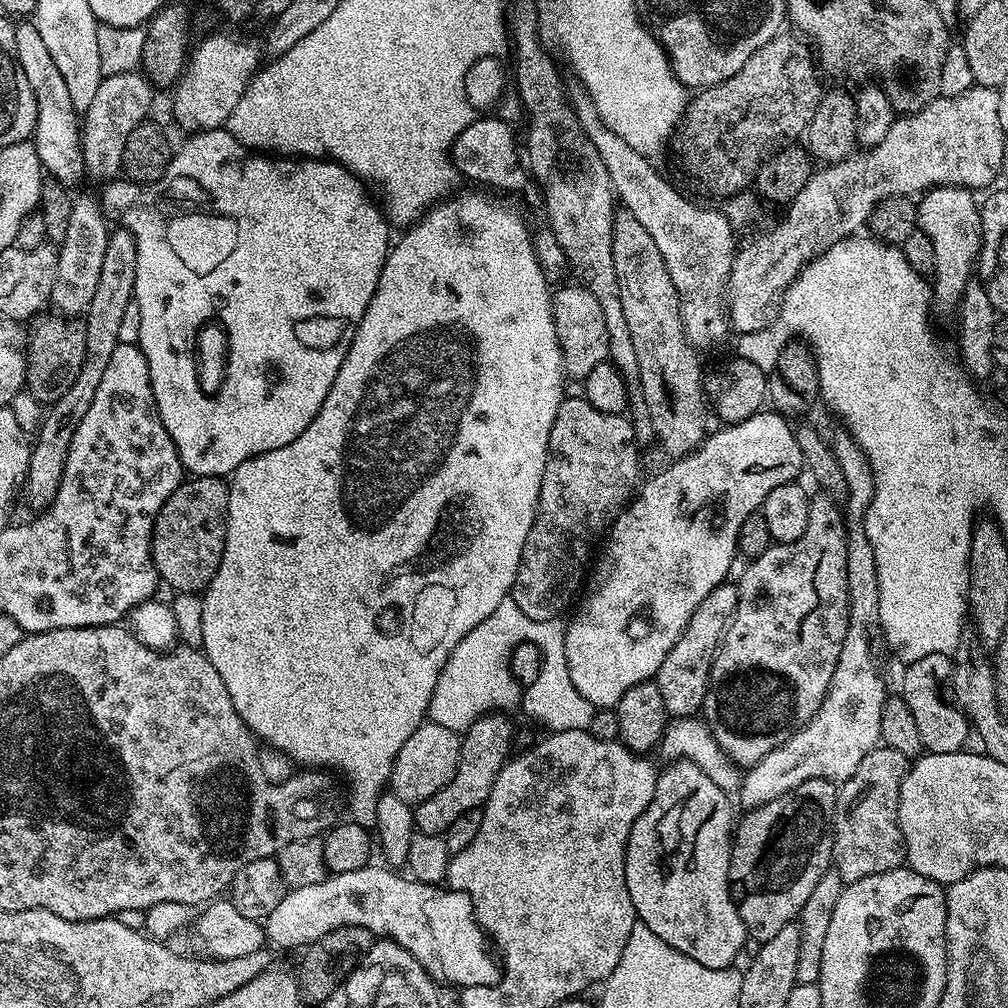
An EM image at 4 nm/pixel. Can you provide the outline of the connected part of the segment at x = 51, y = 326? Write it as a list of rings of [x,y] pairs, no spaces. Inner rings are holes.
[[[59,314],[48,315],[41,315],[31,325],[33,328],[27,333],[26,345],[24,383],[27,392],[41,406],[53,404],[55,400],[62,398],[62,394],[66,394],[66,390],[70,390],[70,386],[74,386],[78,370],[82,370],[82,362],[86,358],[86,326],[83,319],[65,318]]]

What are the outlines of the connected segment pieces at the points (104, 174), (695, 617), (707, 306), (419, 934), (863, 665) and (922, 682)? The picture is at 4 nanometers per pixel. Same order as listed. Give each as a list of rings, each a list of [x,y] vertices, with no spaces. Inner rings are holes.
[[[139,71],[119,72],[113,76],[105,75],[90,106],[82,113],[79,125],[80,146],[84,159],[84,171],[99,182],[113,181],[121,175],[122,149],[130,130],[143,120],[149,119],[154,89],[147,76]]]
[[[732,582],[719,584],[714,590],[710,590],[698,610],[694,610],[678,642],[674,642],[666,658],[662,658],[662,666],[658,666],[654,679],[662,690],[662,700],[666,702],[669,717],[692,718],[703,709],[704,695],[708,693],[708,685],[712,679],[712,660],[724,639],[725,628],[736,614],[739,593],[739,587]]]
[[[567,71],[562,79],[568,102],[578,118],[579,126],[590,142],[594,143],[594,148],[610,175],[613,193],[619,201],[621,198],[621,205],[646,227],[646,232],[653,238],[666,262],[671,282],[678,290],[688,340],[698,348],[722,341],[730,333],[725,294],[738,251],[738,243],[736,244],[729,220],[722,213],[702,208],[682,196],[656,172],[645,153],[636,152],[621,135],[610,130],[598,112],[594,98],[576,72]],[[617,164],[626,170],[619,172]]]
[[[369,866],[329,874],[314,886],[302,886],[285,891],[282,902],[278,902],[278,906],[274,906],[268,919],[263,921],[267,943],[277,944],[280,948],[300,950],[322,938],[322,934],[330,934],[330,930],[338,930],[342,926],[362,926],[370,930],[373,937],[393,940],[398,942],[398,946],[410,950],[410,954],[418,958],[418,962],[437,982],[444,979],[446,983],[453,984],[456,990],[496,984],[501,978],[502,968],[490,947],[489,937],[476,919],[471,897],[444,886],[413,882],[407,875],[391,867],[383,867]]]
[[[840,430],[832,438],[832,445],[838,464],[842,466],[842,474],[845,475],[848,494],[844,502],[849,609],[847,634],[843,639],[831,685],[814,718],[804,728],[799,728],[782,746],[766,754],[757,764],[751,765],[743,775],[738,799],[744,810],[762,806],[769,798],[788,791],[790,782],[784,776],[784,764],[788,764],[788,760],[796,764],[796,776],[804,780],[843,782],[857,772],[866,754],[881,743],[882,706],[887,700],[888,690],[874,662],[868,630],[868,627],[875,627],[879,621],[880,587],[873,546],[865,530],[865,514],[873,498],[875,483],[869,460],[847,431]]]
[[[926,654],[926,658],[911,661],[904,672],[902,695],[906,706],[910,706],[910,714],[914,714],[914,722],[918,726],[918,734],[922,734],[925,749],[938,754],[961,751],[967,745],[964,743],[968,740],[968,732],[970,736],[968,717],[956,707],[955,703],[946,699],[945,689],[944,692],[940,689],[943,684],[945,687],[946,681],[951,677],[953,663],[952,656]]]

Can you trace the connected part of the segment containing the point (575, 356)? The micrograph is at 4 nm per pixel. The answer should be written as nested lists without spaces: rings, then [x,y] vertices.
[[[581,284],[573,285],[553,291],[552,315],[563,352],[565,375],[571,379],[574,377],[583,380],[596,366],[605,363],[609,352],[609,335],[605,314],[594,294]]]

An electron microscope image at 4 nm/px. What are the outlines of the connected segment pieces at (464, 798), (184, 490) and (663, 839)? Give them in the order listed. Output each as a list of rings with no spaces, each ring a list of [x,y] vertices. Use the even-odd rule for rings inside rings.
[[[490,712],[463,733],[460,742],[460,763],[450,782],[446,782],[446,786],[442,786],[438,794],[415,805],[417,833],[443,837],[450,822],[455,822],[459,816],[466,814],[466,810],[480,808],[488,801],[490,790],[494,790],[494,778],[498,778],[502,766],[506,763],[506,757],[513,751],[512,724],[504,716],[507,715]]]
[[[195,476],[180,484],[164,503],[152,527],[152,560],[161,576],[161,581],[170,584],[176,592],[201,593],[207,588],[221,564],[225,549],[225,534],[228,529],[229,483],[220,476]]]
[[[677,759],[657,775],[654,798],[630,830],[624,859],[626,890],[630,890],[637,921],[650,926],[674,950],[711,968],[733,967],[736,955],[744,948],[744,940],[749,939],[737,901],[734,896],[732,900],[728,889],[734,835],[732,804],[728,800],[731,800],[729,793],[723,792],[693,760]]]

